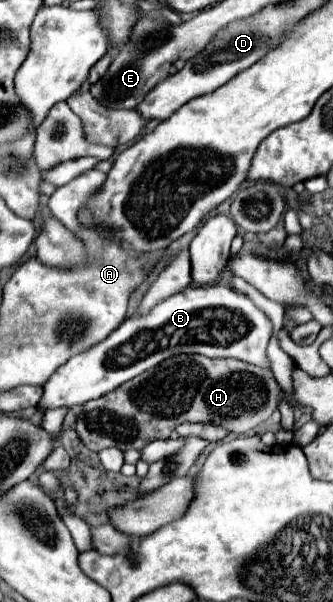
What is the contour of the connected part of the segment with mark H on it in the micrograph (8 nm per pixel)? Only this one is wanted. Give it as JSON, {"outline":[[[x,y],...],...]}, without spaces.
{"outline":[[[176,355],[174,359],[166,359],[166,363],[160,363],[158,367],[144,371],[142,375],[138,375],[138,379],[132,379],[130,383],[122,383],[114,399],[112,399],[112,393],[100,399],[94,399],[90,403],[90,409],[84,409],[78,415],[76,433],[80,441],[92,451],[102,451],[108,447],[118,447],[122,451],[140,449],[144,447],[144,443],[150,443],[154,439],[168,439],[170,433],[176,429],[176,425],[186,421],[218,423],[234,433],[246,433],[272,415],[272,411],[278,405],[278,395],[280,395],[280,387],[276,379],[270,375],[270,371],[262,371],[262,367],[254,367],[238,359]]]}

